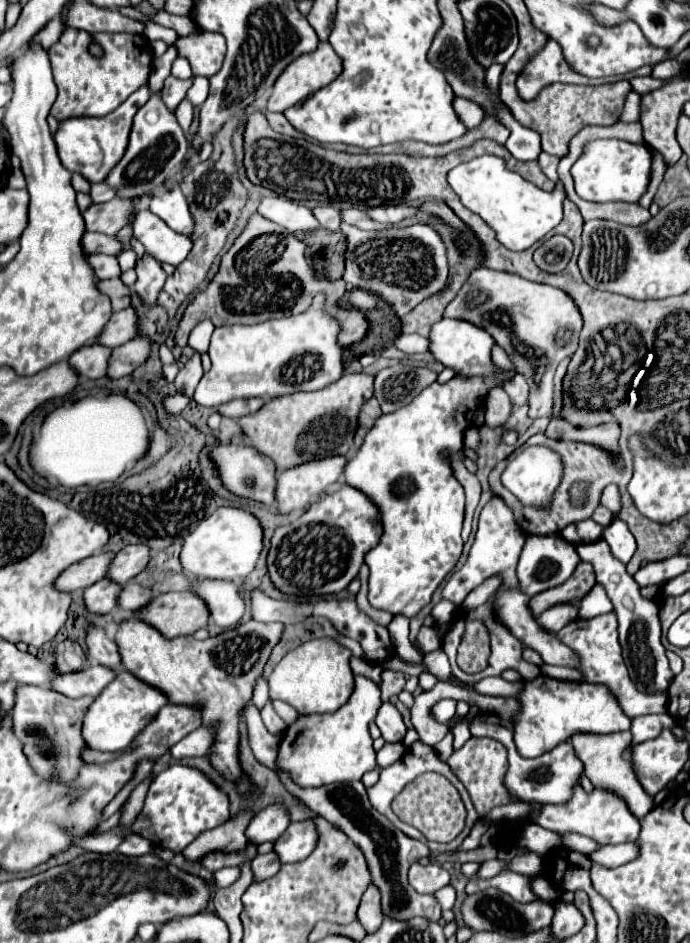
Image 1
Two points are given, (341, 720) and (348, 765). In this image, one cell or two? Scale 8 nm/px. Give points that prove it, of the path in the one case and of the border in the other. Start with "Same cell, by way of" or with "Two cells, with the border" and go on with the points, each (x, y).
Same cell, by way of (342, 742)

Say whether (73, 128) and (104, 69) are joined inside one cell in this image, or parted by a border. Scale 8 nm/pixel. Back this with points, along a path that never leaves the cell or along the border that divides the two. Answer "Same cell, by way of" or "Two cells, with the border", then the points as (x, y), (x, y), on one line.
Two cells, with the border (60, 123), (71, 118), (105, 117), (118, 109), (120, 105), (123, 105), (124, 101), (134, 91), (137, 91), (143, 84), (149, 82)

